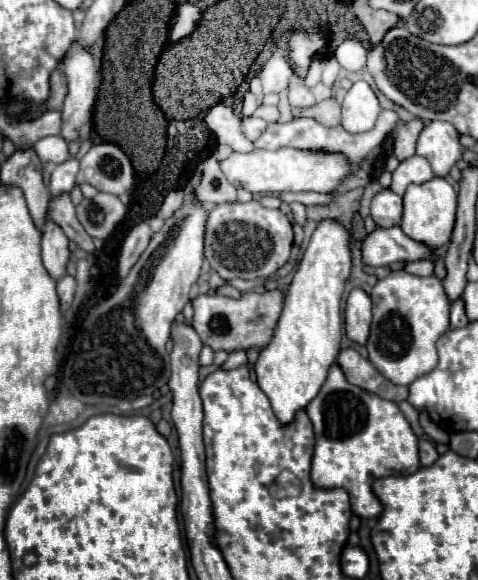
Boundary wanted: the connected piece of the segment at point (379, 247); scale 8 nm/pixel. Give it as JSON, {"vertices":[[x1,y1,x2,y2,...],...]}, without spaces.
{"vertices":[[401,227,375,229,363,241,361,251,363,251,365,265,371,265,371,267,391,265,391,263,397,263,397,261,405,261,405,263,419,261,419,259,435,261,433,249,429,245,423,245,423,243,407,237,401,231]]}

